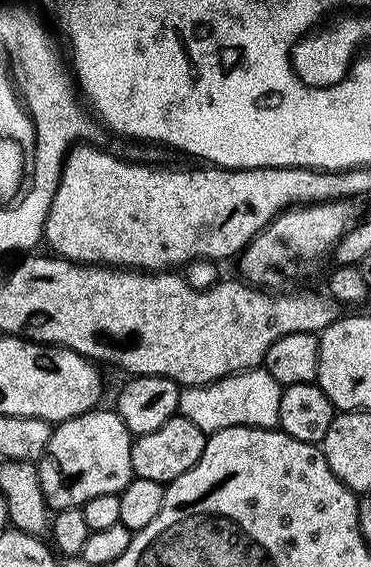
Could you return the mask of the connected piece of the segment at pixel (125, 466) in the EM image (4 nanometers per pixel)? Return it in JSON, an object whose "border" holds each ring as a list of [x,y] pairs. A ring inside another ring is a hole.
{"border":[[[99,406],[92,412],[85,412],[71,420],[63,420],[54,428],[52,438],[46,447],[46,453],[37,461],[40,482],[44,490],[46,505],[52,510],[76,508],[86,504],[100,494],[118,494],[135,479],[132,470],[132,437],[128,426],[118,417],[117,411],[110,412],[105,406]]]}

